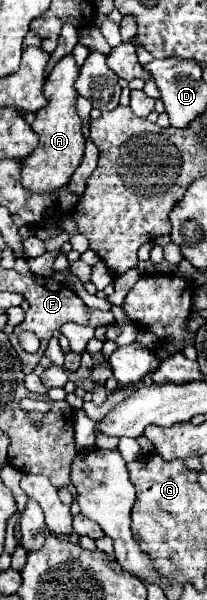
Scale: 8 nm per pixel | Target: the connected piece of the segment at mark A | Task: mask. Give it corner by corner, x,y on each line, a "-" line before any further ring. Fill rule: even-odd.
65,56
51,72
43,86
43,94
47,98
47,106
41,108
35,114
33,130
39,136
39,146
31,156
23,160
21,168
21,186
29,188
29,192
39,192
39,194
51,194
53,190
59,190
61,186
67,186
75,168
83,160
83,148
85,148
85,138
81,134
81,120
75,114
75,80
79,76
79,68
73,60
73,56

